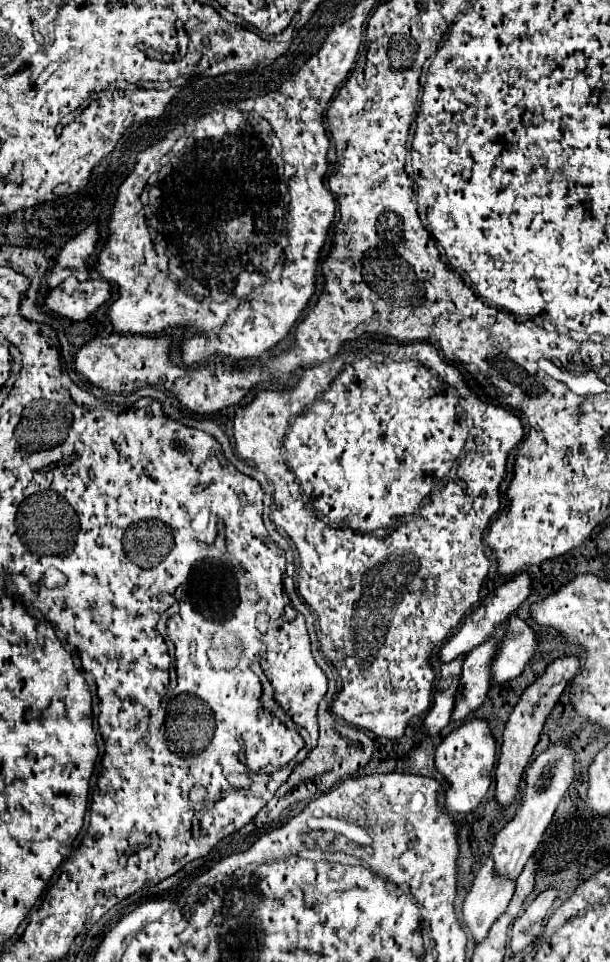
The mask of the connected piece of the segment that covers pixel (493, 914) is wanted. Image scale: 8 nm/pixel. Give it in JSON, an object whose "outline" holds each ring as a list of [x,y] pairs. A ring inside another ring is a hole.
{"outline":[[[487,858],[463,902],[463,924],[471,932],[475,944],[485,940],[491,924],[505,912],[511,896],[513,880],[497,878],[491,858]]]}

